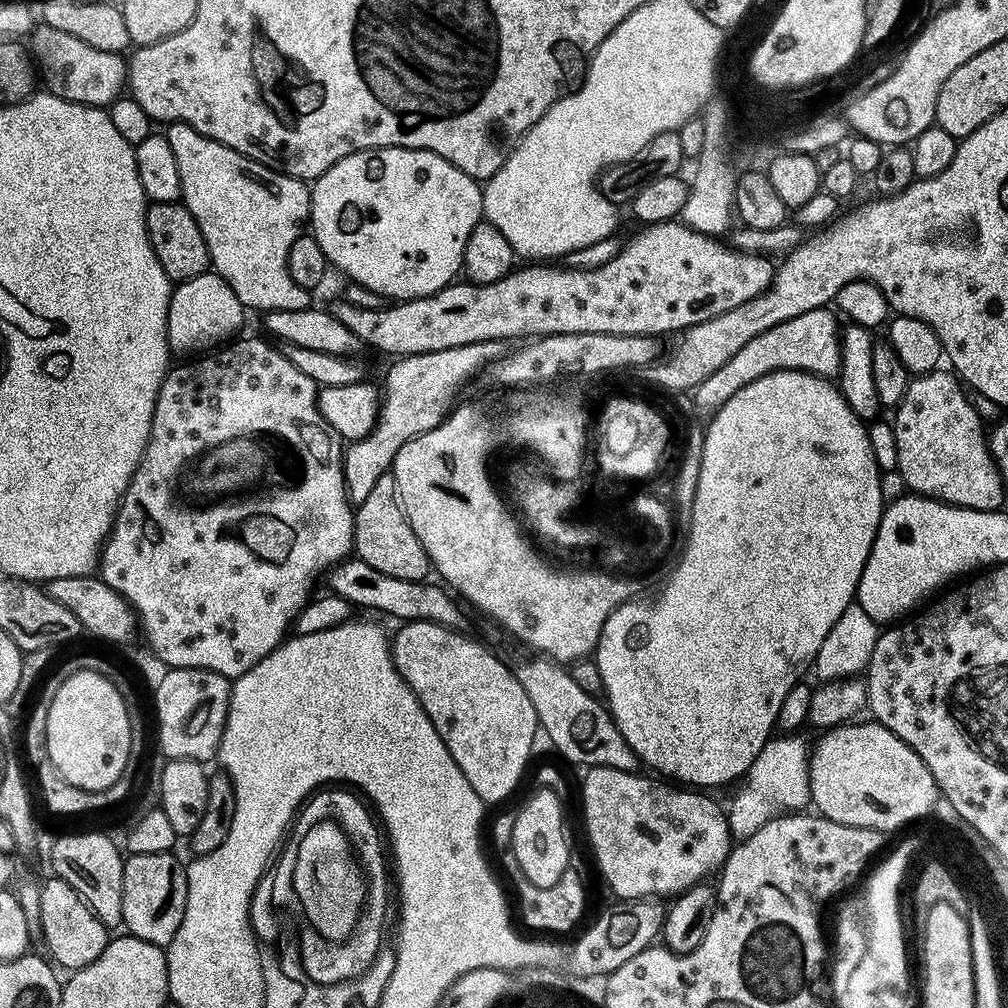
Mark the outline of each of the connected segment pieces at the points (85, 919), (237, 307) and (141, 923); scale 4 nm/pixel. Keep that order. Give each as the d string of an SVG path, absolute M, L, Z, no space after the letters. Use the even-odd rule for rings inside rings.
M59 878L51 879L40 884L44 948L57 965L60 963L62 967L68 968L67 970L85 968L90 962L94 962L94 958L98 958L98 954L102 954L102 950L107 946L110 939L109 929L93 914L88 903L74 890L74 886Z
M209 270L198 278L181 280L173 287L170 298L170 310L168 311L169 349L173 353L207 353L237 335L235 332L239 330L244 315L246 315L244 305L236 297L234 290L230 290L228 283L222 277L217 276L215 271Z
M172 852L129 855L122 874L122 924L131 935L151 944L167 946L178 934L186 914L188 874L185 865L175 860Z

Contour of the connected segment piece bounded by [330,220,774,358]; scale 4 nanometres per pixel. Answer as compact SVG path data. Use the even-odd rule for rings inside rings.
M676 220L649 224L639 230L641 232L625 248L623 245L617 251L613 260L596 268L517 267L498 282L453 282L432 296L396 302L382 309L363 309L340 298L336 305L331 305L330 311L334 318L338 318L338 322L342 322L342 326L346 326L346 330L360 339L361 345L368 347L369 344L380 352L389 352L392 358L403 358L438 350L454 350L454 346L470 346L474 342L487 340L511 342L515 336L539 338L550 335L610 334L660 338L663 332L679 333L687 330L723 312L734 310L734 306L742 306L758 293L771 289L774 264L768 261L771 259L767 255L741 252L727 243L719 244L721 241L715 235L696 232Z

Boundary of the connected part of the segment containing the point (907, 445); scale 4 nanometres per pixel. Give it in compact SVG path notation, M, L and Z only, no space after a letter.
M925 372L909 379L904 398L894 409L897 469L917 496L930 496L960 508L1003 509L1006 485L988 450L985 425L961 381L948 372Z

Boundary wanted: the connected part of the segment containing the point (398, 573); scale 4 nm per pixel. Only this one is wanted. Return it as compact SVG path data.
M391 471L382 474L378 482L374 482L370 494L355 505L352 522L352 546L355 559L366 562L378 574L390 574L390 578L403 580L428 580L430 561L422 542L418 542L418 534L410 526L404 513L404 507L398 494L398 482Z

